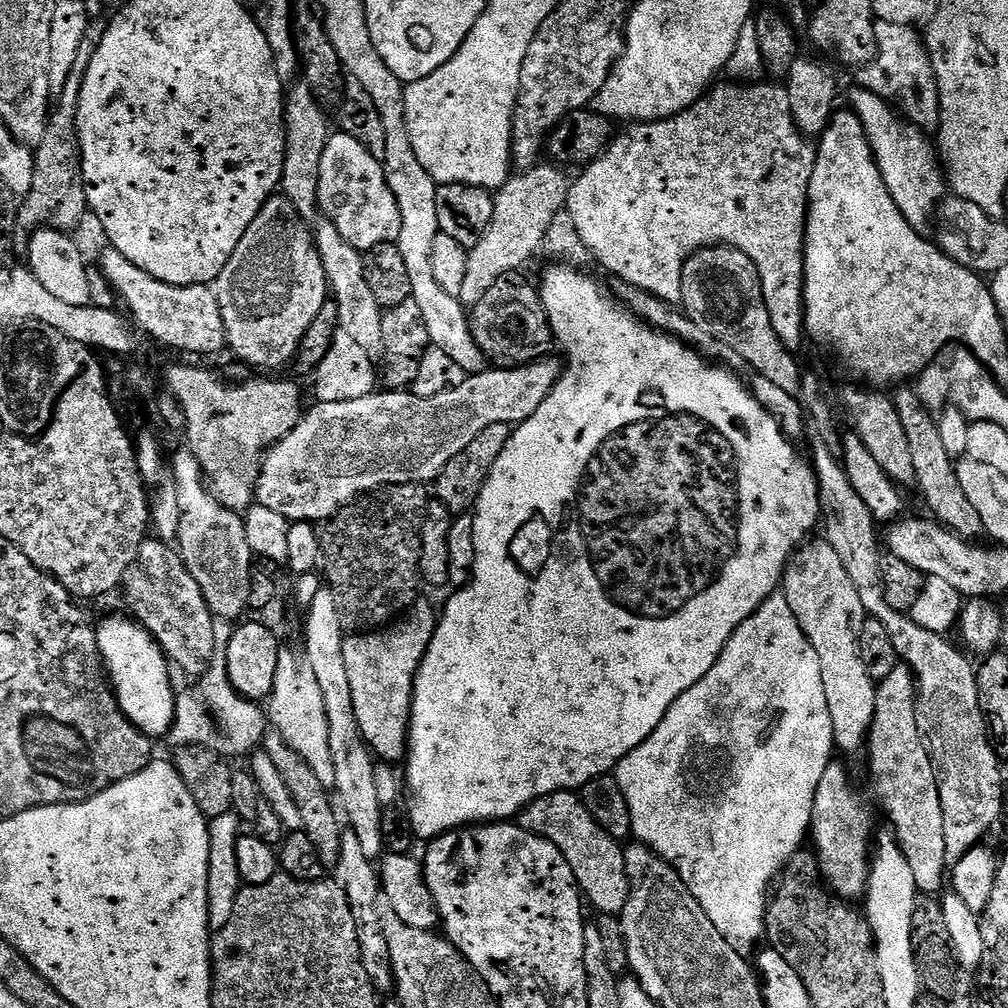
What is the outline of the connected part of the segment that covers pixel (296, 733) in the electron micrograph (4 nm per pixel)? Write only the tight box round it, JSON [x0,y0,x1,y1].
[266,650,334,782]

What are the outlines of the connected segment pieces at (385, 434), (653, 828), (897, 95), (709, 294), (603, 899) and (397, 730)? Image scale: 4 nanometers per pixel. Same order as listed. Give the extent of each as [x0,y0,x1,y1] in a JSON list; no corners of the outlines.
[[255,359,562,522],[614,594,836,945],[859,21,940,130],[680,244,803,397],[520,791,628,917],[342,598,438,762]]

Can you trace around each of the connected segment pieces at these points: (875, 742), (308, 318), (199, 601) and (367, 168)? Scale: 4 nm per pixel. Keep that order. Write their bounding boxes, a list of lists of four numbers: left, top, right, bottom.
[[866,666,950,894],[214,194,330,370],[122,539,216,676],[318,130,402,254]]

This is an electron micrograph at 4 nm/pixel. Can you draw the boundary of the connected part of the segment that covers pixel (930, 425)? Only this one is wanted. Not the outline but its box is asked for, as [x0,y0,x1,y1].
[894,387,985,542]

